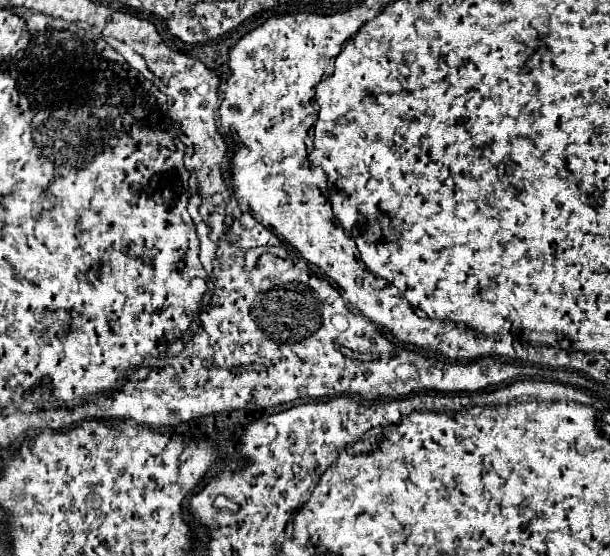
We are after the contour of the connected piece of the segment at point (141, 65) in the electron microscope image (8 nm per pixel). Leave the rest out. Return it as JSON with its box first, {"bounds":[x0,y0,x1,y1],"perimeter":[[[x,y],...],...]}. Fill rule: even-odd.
{"bounds":[111,41,159,89],"perimeter":[[[119,41],[121,45],[111,45],[117,52],[123,56],[125,61],[129,63],[133,68],[137,69],[143,77],[149,79],[155,83],[157,88],[159,89],[159,85],[157,85],[157,77],[155,77],[155,73],[147,67],[147,61],[143,59],[143,55],[139,55],[131,45],[127,45],[127,43],[123,43],[123,41]]]}

